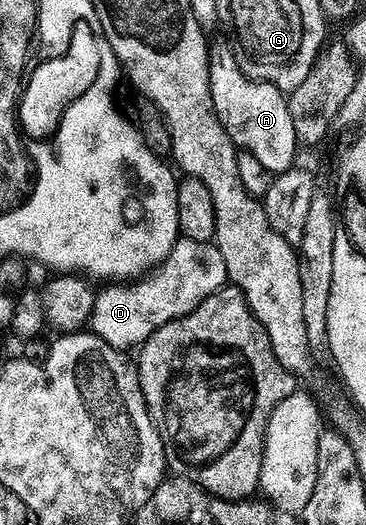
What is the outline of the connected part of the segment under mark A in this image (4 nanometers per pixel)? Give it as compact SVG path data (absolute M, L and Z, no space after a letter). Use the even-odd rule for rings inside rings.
M219 43L210 48L207 67L209 69L209 89L213 97L213 109L217 113L217 121L229 133L229 137L235 142L239 151L248 151L265 165L273 173L288 171L289 168L296 166L295 147L297 140L295 130L293 129L293 117L289 117L289 105L287 104L287 95L271 83L259 83L255 79L250 79L247 74L239 67L239 59L236 52L230 46Z

